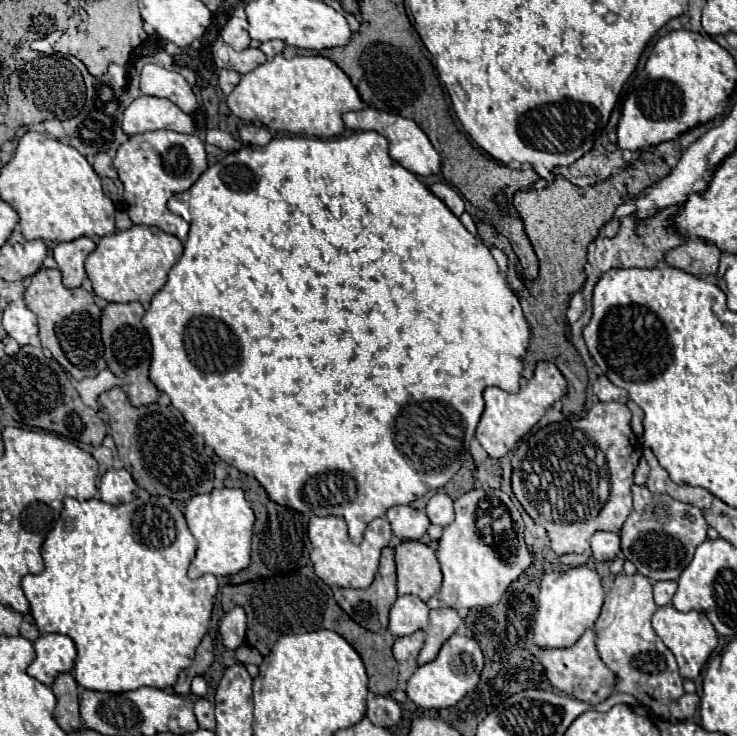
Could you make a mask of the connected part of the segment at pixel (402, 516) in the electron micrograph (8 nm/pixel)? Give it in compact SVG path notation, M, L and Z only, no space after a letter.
M393 506L385 516L391 518L391 530L399 540L421 540L429 528L427 514L411 506Z

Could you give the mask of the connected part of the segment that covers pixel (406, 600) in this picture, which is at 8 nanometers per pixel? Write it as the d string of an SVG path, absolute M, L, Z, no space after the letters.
M399 596L391 608L389 630L393 636L407 636L417 630L427 630L429 608L417 596Z

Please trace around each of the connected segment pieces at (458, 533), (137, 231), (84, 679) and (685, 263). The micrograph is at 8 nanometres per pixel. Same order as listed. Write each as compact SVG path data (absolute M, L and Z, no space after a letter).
M471 490L455 500L455 520L443 528L437 548L443 572L439 600L453 610L495 606L509 584L531 564L523 542L523 520L511 498L501 490Z
M131 226L125 232L103 236L97 248L85 260L85 272L93 282L93 292L107 302L151 302L165 286L167 274L181 258L183 244L177 236L165 234L155 226Z
M65 498L61 517L43 546L45 570L41 574L27 574L21 586L37 628L41 632L67 634L75 642L75 680L79 686L117 694L141 686L163 690L177 682L183 668L191 666L195 648L209 628L217 594L215 576L201 576L197 580L187 576L195 550L197 540L189 532L183 512L173 504L165 506L159 498L137 498L117 506L97 498L87 502Z
M689 238L685 244L665 254L667 264L681 268L693 276L709 276L717 272L721 250L701 238Z

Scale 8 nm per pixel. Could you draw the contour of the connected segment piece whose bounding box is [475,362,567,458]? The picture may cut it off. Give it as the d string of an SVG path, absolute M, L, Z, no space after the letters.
M539 362L535 368L535 376L519 390L519 394L507 394L501 388L485 388L483 390L485 412L477 424L475 438L491 458L503 458L545 416L545 412L553 406L553 402L563 398L565 392L567 380L553 362Z

